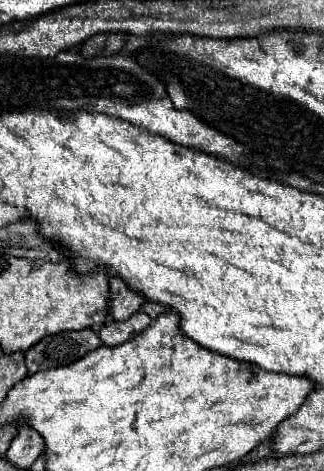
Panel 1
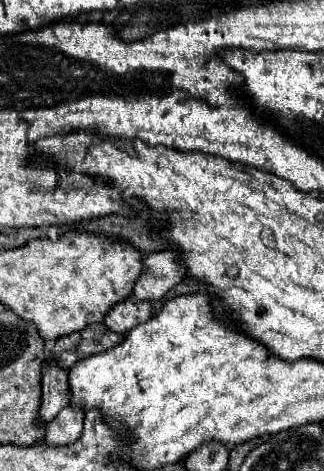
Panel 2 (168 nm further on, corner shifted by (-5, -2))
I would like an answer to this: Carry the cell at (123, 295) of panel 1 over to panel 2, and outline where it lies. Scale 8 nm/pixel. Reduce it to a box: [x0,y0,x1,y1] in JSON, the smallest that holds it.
[132,250,184,300]

